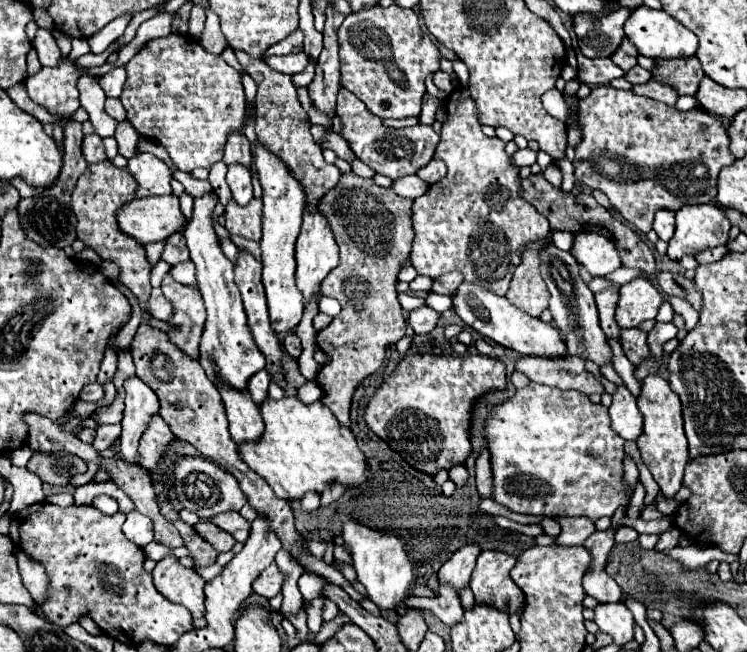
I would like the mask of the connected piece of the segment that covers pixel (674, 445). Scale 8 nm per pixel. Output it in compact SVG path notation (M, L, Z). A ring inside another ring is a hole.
M660 375L646 377L642 381L642 393L638 397L638 409L644 417L644 433L638 437L638 449L642 453L644 463L648 465L650 473L658 481L662 495L666 499L674 499L674 495L682 487L684 467L688 463L688 441L684 435L684 421L682 421L682 405L678 395L670 389L670 383Z

